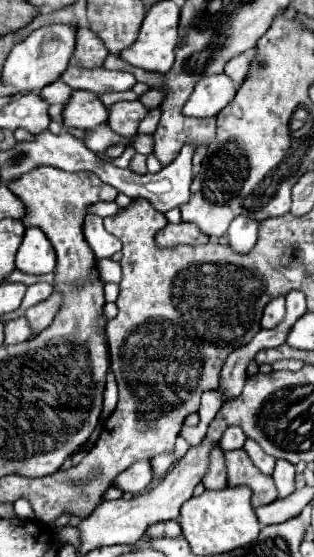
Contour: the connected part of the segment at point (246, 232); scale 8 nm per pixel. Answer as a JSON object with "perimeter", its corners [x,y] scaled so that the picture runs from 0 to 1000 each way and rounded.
{"perimeter":[[[752,388],[726,409],[732,442],[752,452],[790,452],[815,438],[815,417],[822,417],[822,395],[796,388]]]}

